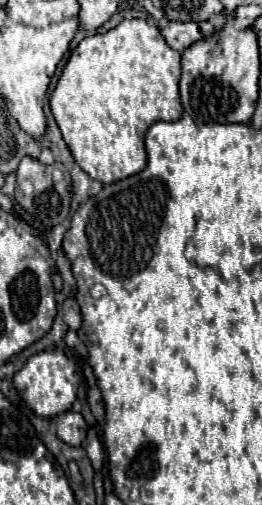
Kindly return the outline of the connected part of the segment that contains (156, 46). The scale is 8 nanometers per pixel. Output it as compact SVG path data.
M133 18L133 20L123 20L119 26L115 26L113 30L105 32L105 34L93 34L93 36L85 36L79 46L71 52L63 72L61 72L61 78L51 94L51 112L61 128L61 134L73 154L73 158L77 160L77 164L93 178L93 180L99 180L103 184L111 184L111 182L117 182L117 180L123 180L127 176L133 176L137 172L141 172L145 166L147 166L147 152L145 152L145 144L143 144L143 138L145 138L145 132L147 128L157 122L157 120L179 120L181 114L183 114L183 106L181 106L181 98L179 98L179 76L181 76L181 54L173 48L167 46L161 30L157 26L151 26L147 24L147 20L143 18Z

